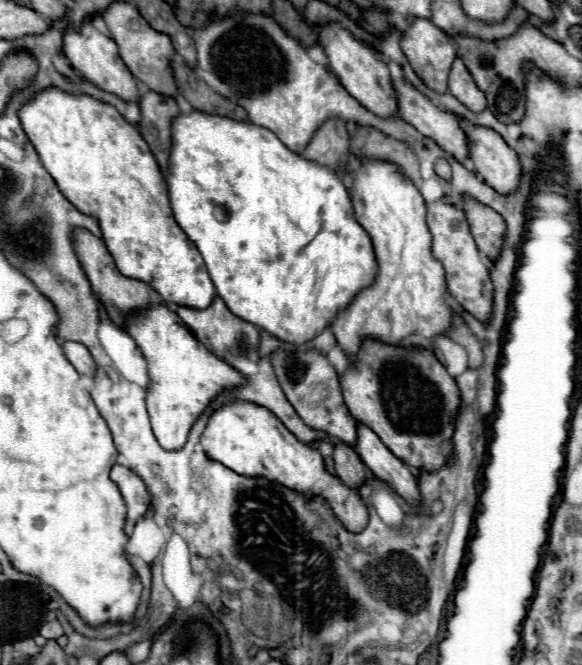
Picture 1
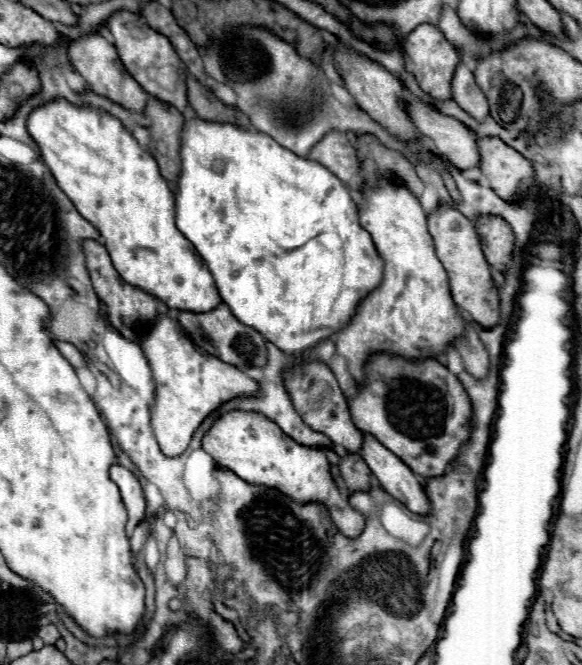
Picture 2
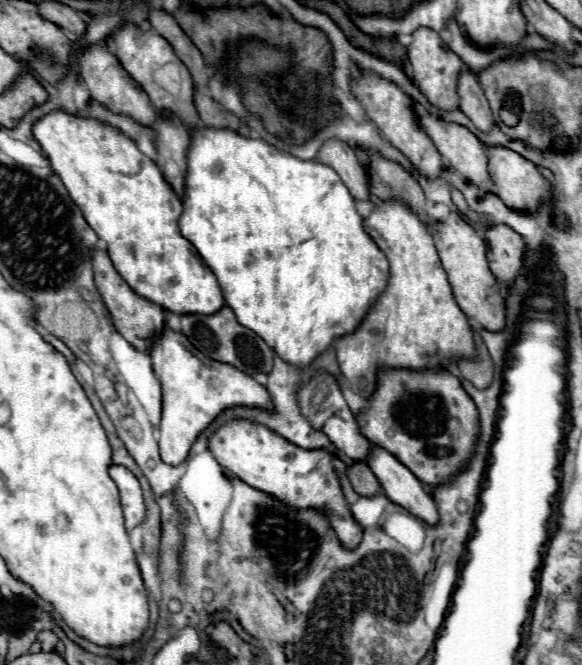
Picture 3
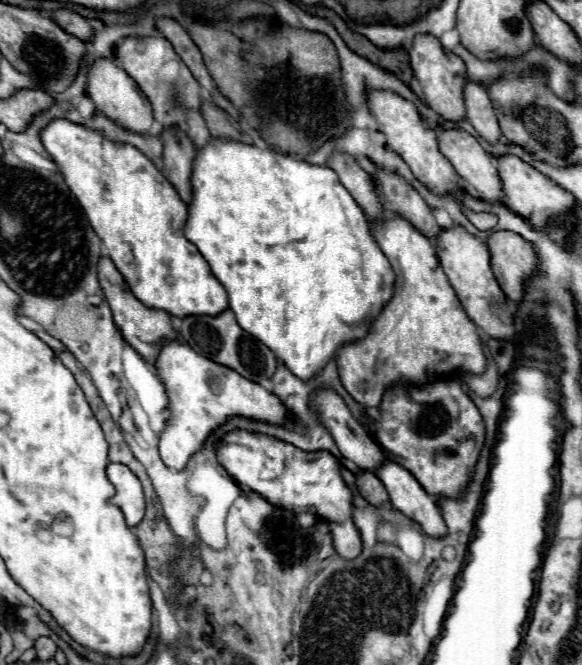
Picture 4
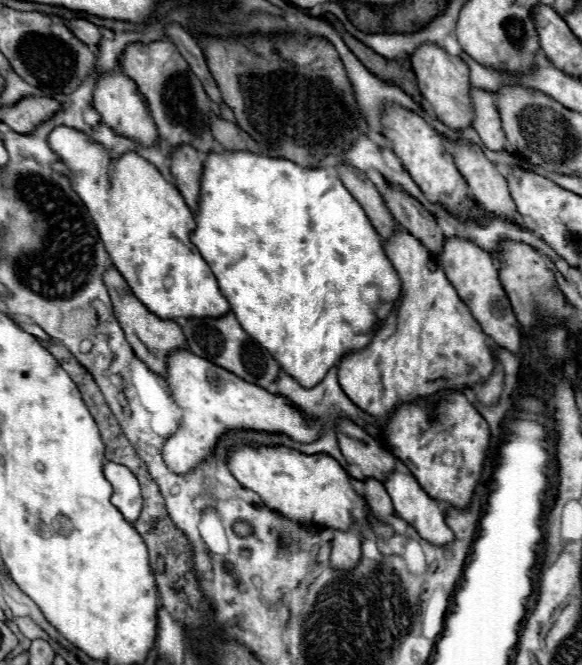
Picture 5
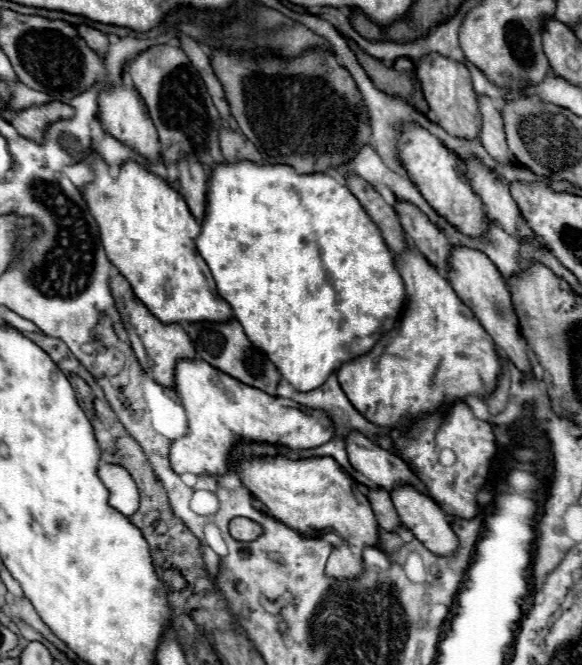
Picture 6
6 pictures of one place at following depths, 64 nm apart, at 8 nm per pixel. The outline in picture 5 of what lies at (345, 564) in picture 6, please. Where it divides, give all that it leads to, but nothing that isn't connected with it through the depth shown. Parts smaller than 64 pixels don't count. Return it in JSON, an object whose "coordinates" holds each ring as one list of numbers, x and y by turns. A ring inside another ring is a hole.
{"coordinates":[[234,446,228,452,228,468,244,488,254,490,270,510,284,514,284,518,294,520,300,526,336,528,332,530,334,540,330,556,330,564,334,570,354,570,358,566,360,540,364,540,362,528,370,524,370,510,366,500,354,492,346,470,334,458,326,454,306,456,284,446]]}

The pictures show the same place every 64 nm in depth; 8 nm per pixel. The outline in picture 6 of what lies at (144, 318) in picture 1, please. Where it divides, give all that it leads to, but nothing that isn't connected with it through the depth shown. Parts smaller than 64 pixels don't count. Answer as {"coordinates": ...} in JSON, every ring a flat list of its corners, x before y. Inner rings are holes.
{"coordinates":[[182,360,176,368,176,392,182,398,182,406,188,416,190,430,184,438,178,438,172,442,170,448,170,462,172,468,178,474,192,472,196,476,222,476,228,472,228,462,230,462,230,452,236,442,264,442,272,446,284,446,288,450,306,450,306,448,316,448,334,438,334,426,324,410,314,410,302,404,284,404,292,402,286,398,272,398,264,394,262,390,256,390,252,386,244,386,244,382,212,368,204,360]]}

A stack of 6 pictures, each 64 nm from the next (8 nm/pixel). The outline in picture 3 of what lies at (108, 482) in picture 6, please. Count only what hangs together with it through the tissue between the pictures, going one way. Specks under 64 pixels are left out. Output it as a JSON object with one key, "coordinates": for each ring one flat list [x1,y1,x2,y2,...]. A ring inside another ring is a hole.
{"coordinates":[[116,464,110,466,110,478,116,482,120,490,120,504,126,518,126,530,130,532,134,526,138,526,144,520,144,514,146,514,140,482,130,470]]}

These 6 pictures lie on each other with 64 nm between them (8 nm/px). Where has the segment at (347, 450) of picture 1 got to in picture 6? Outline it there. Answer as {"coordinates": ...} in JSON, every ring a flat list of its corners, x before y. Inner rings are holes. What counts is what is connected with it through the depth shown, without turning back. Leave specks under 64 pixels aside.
{"coordinates":[[380,488,378,490,370,490,368,500,372,504,372,510,376,514,376,520,378,520,380,528,386,530,386,532,398,532,402,522,400,522,398,514,396,514,396,508,394,508,392,500,390,500,390,494,386,490,380,490]]}

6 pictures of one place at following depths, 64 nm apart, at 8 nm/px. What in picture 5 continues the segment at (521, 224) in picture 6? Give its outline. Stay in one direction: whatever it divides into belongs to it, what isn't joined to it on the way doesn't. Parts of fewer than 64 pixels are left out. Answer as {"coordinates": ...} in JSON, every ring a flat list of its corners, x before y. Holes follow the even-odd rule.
{"coordinates":[[442,138,444,142,444,148,448,150,448,154,454,156,456,160,456,166,460,170,460,174,466,178,470,190,472,190,472,196,478,200,478,204,494,214,494,216,500,216,500,218,506,218,506,220,512,220,512,222,518,222,520,220,520,214,516,212,516,204,514,200,510,198,510,192,508,192,508,184,506,184,506,178,498,172,498,168,486,160,486,156,482,154,482,150,478,146,472,146,468,142,448,142,446,138]]}

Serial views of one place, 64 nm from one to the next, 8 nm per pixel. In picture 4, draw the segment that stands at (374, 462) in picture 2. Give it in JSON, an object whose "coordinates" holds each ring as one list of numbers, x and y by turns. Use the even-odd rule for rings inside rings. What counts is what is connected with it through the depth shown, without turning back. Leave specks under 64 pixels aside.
{"coordinates":[[384,462,384,466,376,470,376,476,386,486,392,508,400,510,404,516,420,524,426,536,448,536,438,502,416,482,416,478,406,468,398,466,396,462]]}

